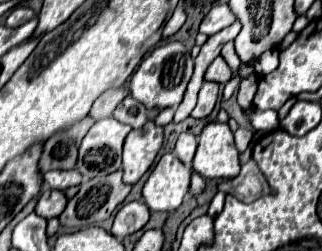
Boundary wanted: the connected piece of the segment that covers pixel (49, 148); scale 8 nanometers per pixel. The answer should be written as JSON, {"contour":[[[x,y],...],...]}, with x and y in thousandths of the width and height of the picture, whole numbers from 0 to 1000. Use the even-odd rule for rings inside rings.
{"contour":[[[264,462],[252,486],[239,486],[214,518],[177,526],[171,542],[158,542],[146,558],[134,574],[134,614],[127,614],[127,637],[121,637],[127,701],[146,677],[171,677],[171,669],[189,669],[189,677],[233,669],[239,590],[245,590],[258,542],[276,526],[283,502],[289,502],[289,478],[276,462]]]}

